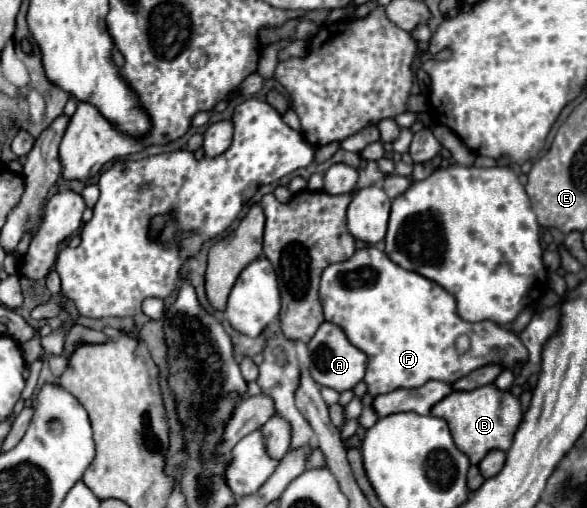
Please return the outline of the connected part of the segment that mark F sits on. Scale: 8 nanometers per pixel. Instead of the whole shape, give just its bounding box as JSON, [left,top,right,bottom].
[319,246,529,396]

